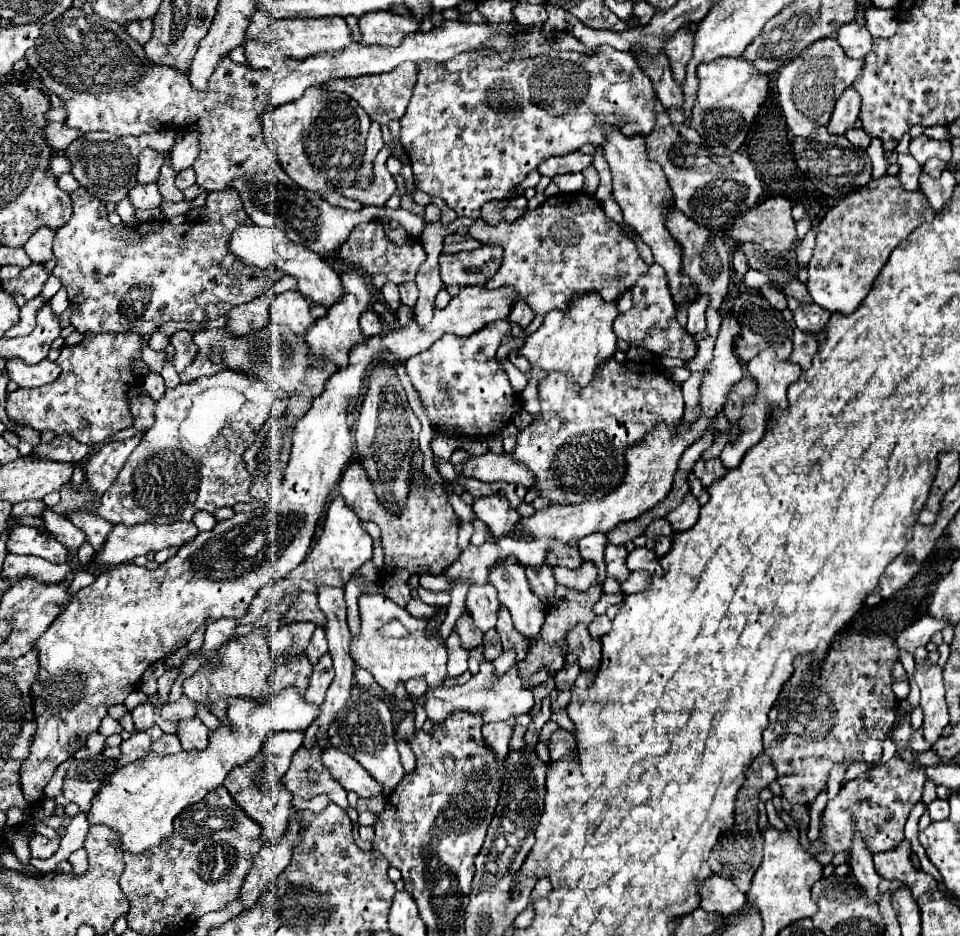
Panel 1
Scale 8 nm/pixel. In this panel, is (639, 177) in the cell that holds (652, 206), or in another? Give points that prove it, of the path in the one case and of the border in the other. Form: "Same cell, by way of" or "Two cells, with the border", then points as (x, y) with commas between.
Same cell, by way of (650, 207)

